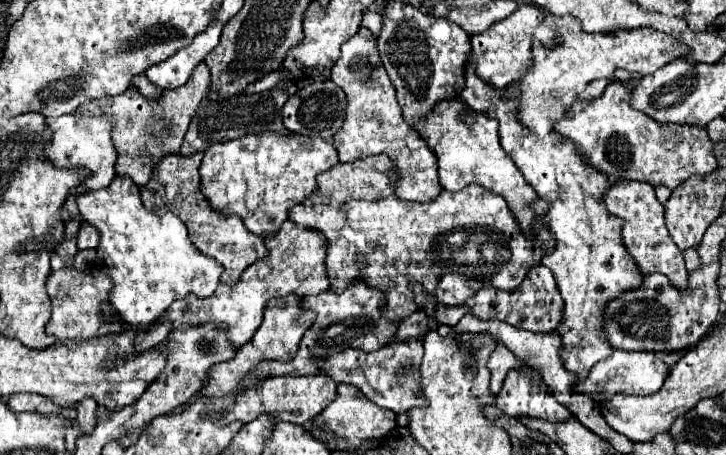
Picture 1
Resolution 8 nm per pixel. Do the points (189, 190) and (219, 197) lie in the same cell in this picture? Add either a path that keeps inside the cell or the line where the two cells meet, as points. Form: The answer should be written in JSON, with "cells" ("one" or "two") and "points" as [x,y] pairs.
{"cells":"two","points":[[204,152],[199,172],[201,190],[206,199],[214,209],[229,216],[238,216],[245,223],[247,230],[264,237]]}

